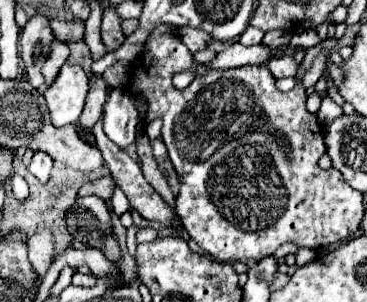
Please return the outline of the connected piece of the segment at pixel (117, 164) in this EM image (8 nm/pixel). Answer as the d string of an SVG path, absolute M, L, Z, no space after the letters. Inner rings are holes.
M103 119L93 127L93 135L95 135L95 139L97 139L97 147L99 147L99 151L101 151L101 155L103 155L103 159L105 159L105 165L109 167L109 171L111 171L111 175L113 175L113 179L115 179L115 183L117 183L117 187L127 195L127 199L129 199L129 203L131 203L131 207L135 209L135 211L139 211L145 219L149 219L149 221L159 221L159 223L167 223L169 227L173 227L173 229L177 229L177 233L181 233L183 231L183 227L177 223L177 217L175 217L175 211L173 211L173 207L169 205L169 203L165 203L163 201L163 197L145 181L145 177L143 177L143 173L141 173L141 167L139 167L139 163L137 161L133 161L121 147L117 147L115 143L111 143L111 139L103 133Z

